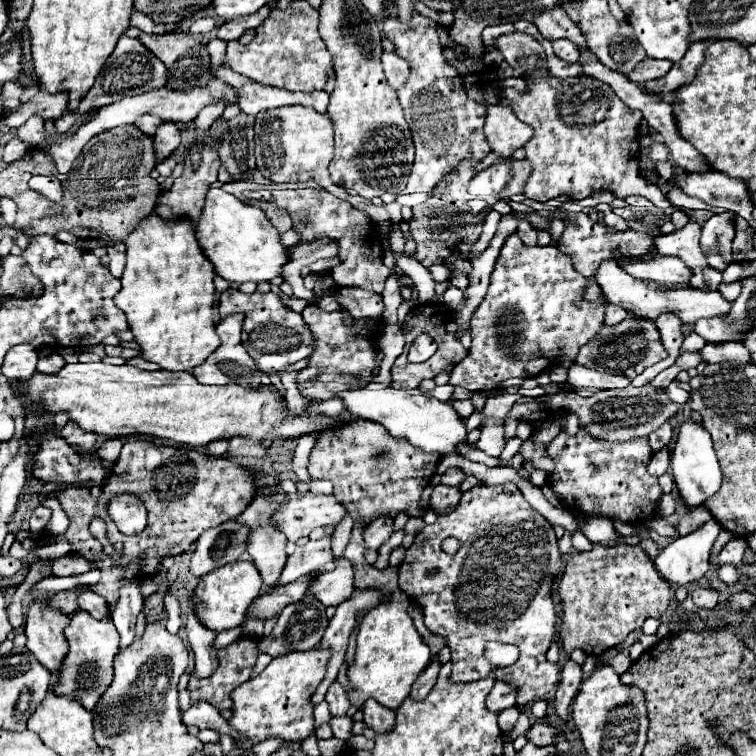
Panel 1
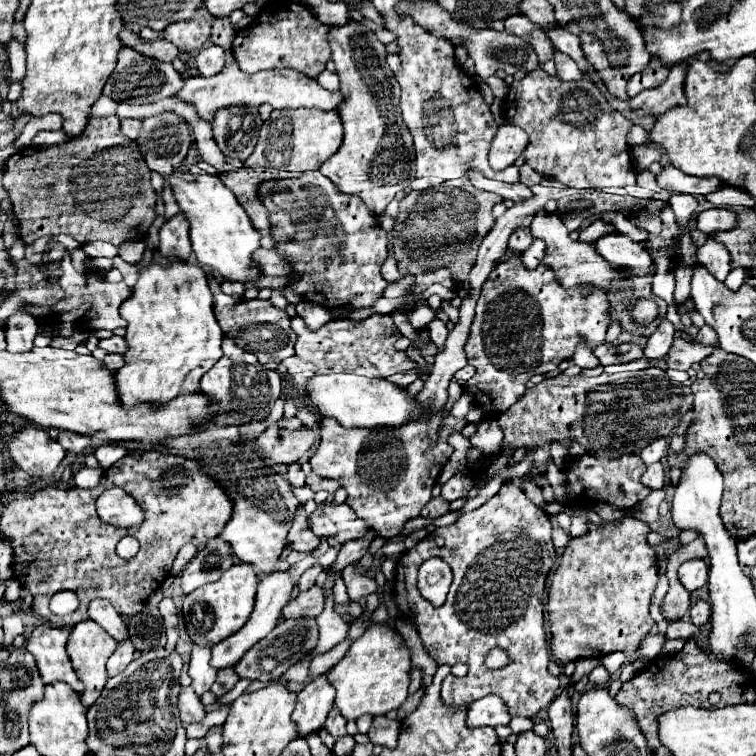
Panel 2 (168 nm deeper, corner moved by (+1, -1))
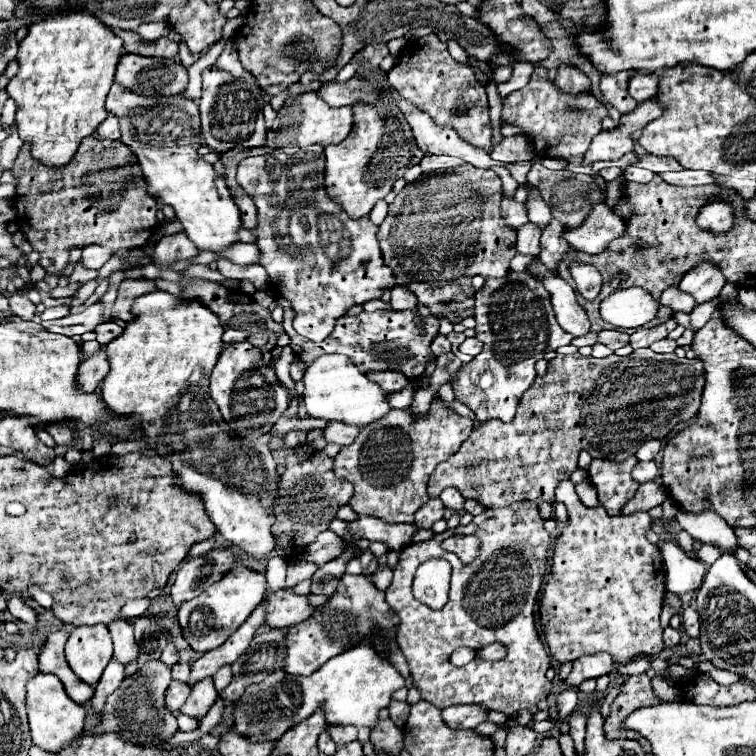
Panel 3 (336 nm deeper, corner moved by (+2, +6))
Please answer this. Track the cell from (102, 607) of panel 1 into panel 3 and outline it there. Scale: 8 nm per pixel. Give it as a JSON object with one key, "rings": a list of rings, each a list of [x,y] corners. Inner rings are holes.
{"rings":[[[116,618],[108,624],[108,630],[114,640],[114,658],[122,664],[128,664],[130,660],[138,658],[138,644],[134,640],[134,630],[128,620]]]}

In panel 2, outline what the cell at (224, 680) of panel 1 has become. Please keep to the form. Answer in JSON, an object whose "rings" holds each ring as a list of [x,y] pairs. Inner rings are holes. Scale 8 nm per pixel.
{"rings":[[[221,669],[221,671],[217,671],[217,681],[213,683],[213,687],[211,687],[211,691],[217,695],[217,699],[219,697],[223,697],[227,691],[231,691],[233,687],[235,687],[235,683],[239,681],[239,677],[235,675],[235,669]]]}

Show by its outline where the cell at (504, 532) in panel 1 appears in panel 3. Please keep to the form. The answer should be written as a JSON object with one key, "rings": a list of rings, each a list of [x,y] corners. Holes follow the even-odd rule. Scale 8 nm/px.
{"rings":[[[524,500],[522,504],[510,504],[506,508],[486,508],[482,514],[474,516],[468,526],[456,526],[454,530],[446,530],[444,534],[434,536],[426,542],[412,542],[400,550],[400,560],[394,568],[392,584],[386,590],[386,602],[400,618],[400,624],[396,628],[396,642],[408,660],[414,686],[420,688],[424,700],[442,710],[454,704],[480,704],[488,710],[498,710],[508,716],[514,716],[520,714],[522,710],[530,710],[540,700],[546,700],[550,696],[552,680],[546,678],[550,656],[540,640],[534,622],[534,604],[542,586],[542,578],[546,574],[548,546],[550,546],[550,534],[544,530],[544,520],[538,514],[538,506],[530,504],[530,500]],[[450,534],[472,534],[480,540],[480,550],[474,562],[462,564],[458,556],[440,548],[440,542]],[[428,558],[444,558],[452,566],[450,598],[446,606],[440,610],[432,610],[412,596],[414,572]],[[490,642],[502,642],[506,646],[508,654],[504,660],[486,662],[476,658],[462,668],[456,668],[448,662],[450,654],[462,646],[478,650]]]}

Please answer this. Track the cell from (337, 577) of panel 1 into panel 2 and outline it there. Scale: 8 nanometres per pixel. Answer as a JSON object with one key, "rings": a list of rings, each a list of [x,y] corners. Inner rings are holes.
{"rings":[[[313,585],[309,591],[299,593],[295,599],[291,599],[291,601],[283,607],[281,619],[301,619],[301,617],[315,619],[315,617],[321,615],[323,603],[325,603],[323,589],[317,587],[317,585]]]}

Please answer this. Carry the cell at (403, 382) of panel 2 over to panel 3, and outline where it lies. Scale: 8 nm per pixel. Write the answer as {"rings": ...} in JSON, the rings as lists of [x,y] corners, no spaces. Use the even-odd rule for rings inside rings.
{"rings":[[[376,370],[368,374],[370,380],[374,380],[376,384],[382,384],[384,392],[398,392],[406,386],[406,376],[402,376],[402,372],[384,372],[384,370]]]}

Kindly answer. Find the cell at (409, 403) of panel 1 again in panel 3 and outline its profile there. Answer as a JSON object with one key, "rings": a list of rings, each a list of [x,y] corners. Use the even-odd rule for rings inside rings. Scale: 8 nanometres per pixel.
{"rings":[[[326,354],[314,360],[304,372],[304,404],[310,416],[324,420],[338,420],[350,426],[364,428],[366,424],[380,420],[392,408],[388,404],[388,394],[382,392],[366,374],[362,374],[346,356]]]}

